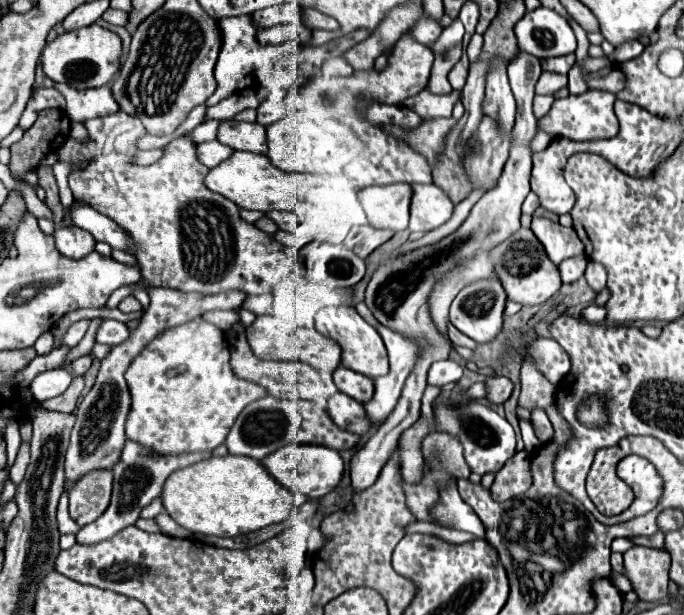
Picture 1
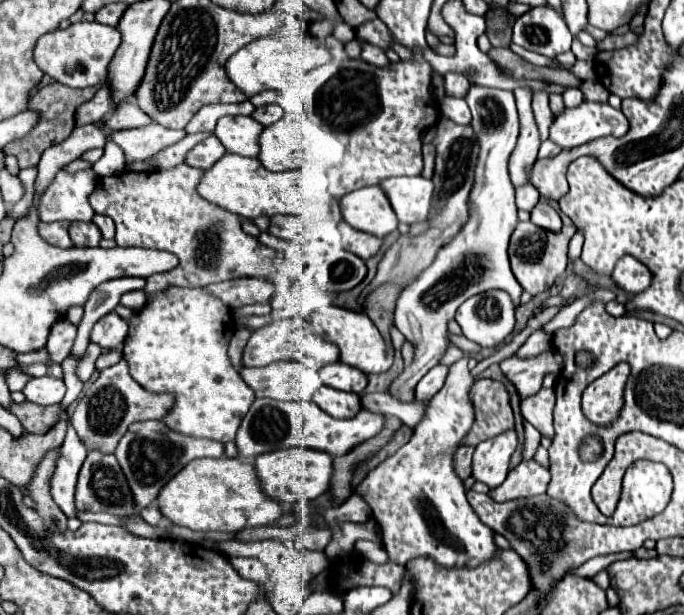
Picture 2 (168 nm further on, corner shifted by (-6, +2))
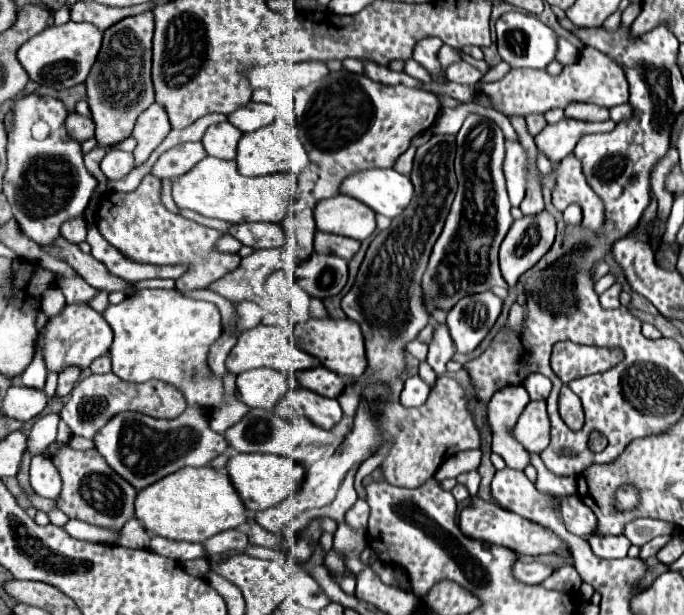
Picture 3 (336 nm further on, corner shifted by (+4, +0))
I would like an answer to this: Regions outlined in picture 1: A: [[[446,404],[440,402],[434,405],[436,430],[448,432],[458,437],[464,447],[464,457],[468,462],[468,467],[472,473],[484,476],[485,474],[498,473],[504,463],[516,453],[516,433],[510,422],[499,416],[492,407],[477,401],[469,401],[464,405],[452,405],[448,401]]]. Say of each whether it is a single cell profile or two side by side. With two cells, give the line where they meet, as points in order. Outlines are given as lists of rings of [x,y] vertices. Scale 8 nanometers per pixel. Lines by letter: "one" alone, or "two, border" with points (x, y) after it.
A: one

